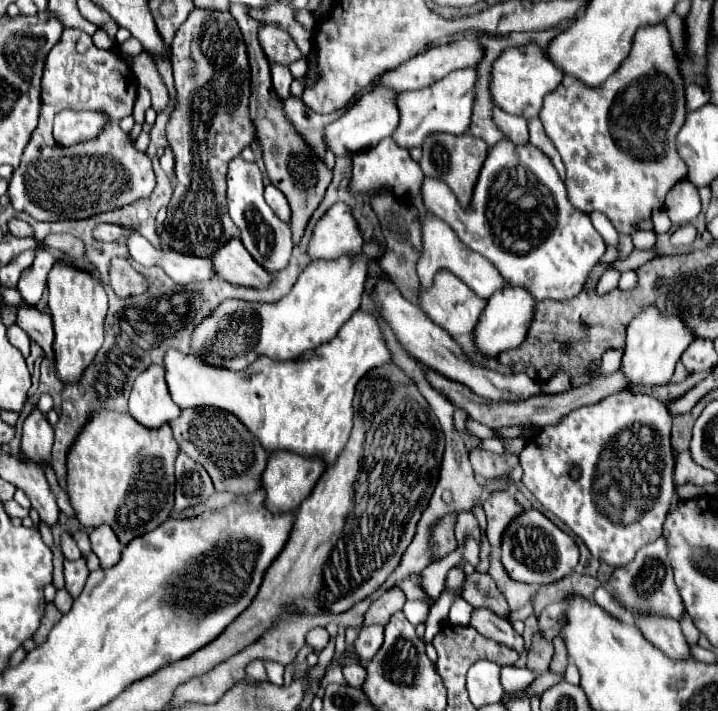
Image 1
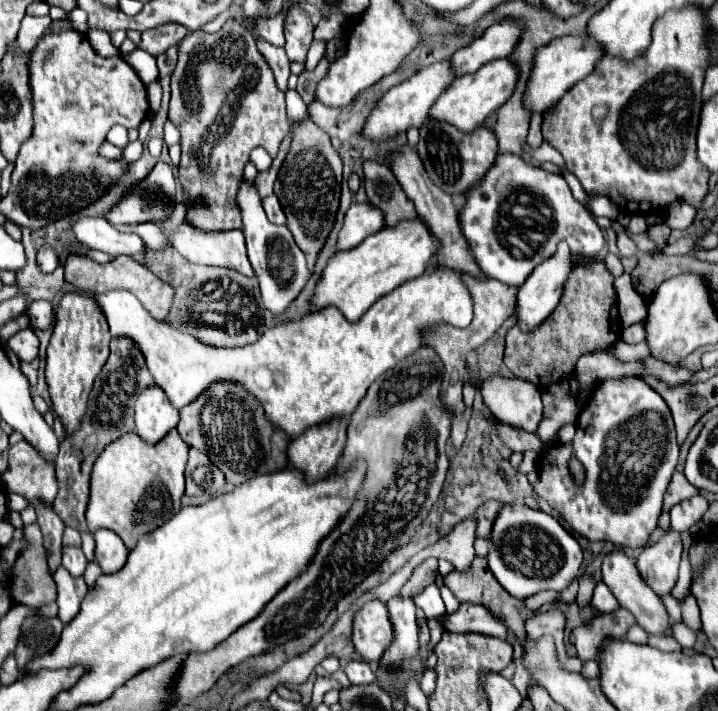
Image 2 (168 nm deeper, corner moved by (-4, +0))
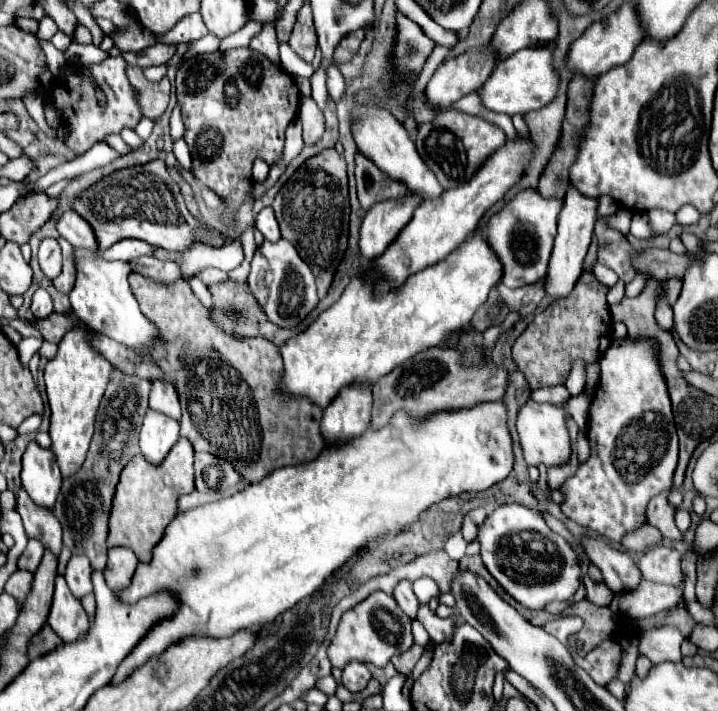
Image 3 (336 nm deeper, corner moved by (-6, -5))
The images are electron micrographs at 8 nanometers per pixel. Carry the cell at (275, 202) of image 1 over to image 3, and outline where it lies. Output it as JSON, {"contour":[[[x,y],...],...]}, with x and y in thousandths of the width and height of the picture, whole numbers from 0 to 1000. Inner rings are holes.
{"contour":[[[379,290],[362,295],[362,301],[357,304],[357,321],[359,321],[359,323],[368,329],[368,335],[376,338],[376,340],[384,340],[384,338],[390,335],[387,309],[384,309],[384,304],[382,304]]]}

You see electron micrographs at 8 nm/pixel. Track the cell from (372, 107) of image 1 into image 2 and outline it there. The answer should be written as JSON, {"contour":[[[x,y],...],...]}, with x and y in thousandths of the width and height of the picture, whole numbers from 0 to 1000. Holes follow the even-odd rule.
{"contour":[[[616,86],[616,89],[602,89],[599,94],[582,100],[577,108],[571,108],[568,114],[557,117],[554,122],[546,122],[521,150],[521,156],[515,159],[513,170],[507,173],[504,190],[515,193],[521,198],[532,198],[532,195],[543,195],[549,190],[554,190],[557,184],[565,184],[568,179],[585,179],[593,165],[596,165],[596,153],[607,145],[607,136],[613,131],[618,131],[618,125],[624,125],[624,120],[635,111],[635,105],[630,103],[630,91],[627,86]]]}

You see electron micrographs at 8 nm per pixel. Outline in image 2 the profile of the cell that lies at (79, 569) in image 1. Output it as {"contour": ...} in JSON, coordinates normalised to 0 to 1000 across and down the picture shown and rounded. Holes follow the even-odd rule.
{"contour":[[[81,797],[75,806],[75,817],[78,817],[78,848],[81,848],[81,871],[86,876],[97,876],[109,859],[111,859],[111,848],[120,837],[120,820],[114,812],[100,812],[97,806],[92,806],[89,797]]]}

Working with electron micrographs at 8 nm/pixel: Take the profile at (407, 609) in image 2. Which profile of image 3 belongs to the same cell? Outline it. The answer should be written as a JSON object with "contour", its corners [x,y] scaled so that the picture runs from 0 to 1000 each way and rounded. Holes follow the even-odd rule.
{"contour":[[[560,816],[549,833],[546,833],[549,844],[554,847],[554,852],[560,855],[560,861],[568,866],[568,869],[579,869],[579,861],[582,861],[582,844],[579,844],[579,835],[574,833],[574,821],[568,816]]]}

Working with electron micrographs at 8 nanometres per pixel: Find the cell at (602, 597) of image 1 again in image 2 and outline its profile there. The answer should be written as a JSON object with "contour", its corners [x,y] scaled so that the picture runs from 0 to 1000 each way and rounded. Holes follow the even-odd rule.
{"contour":[[[883,879],[875,890],[872,890],[872,899],[880,902],[880,904],[889,904],[889,907],[897,907],[903,904],[903,890],[897,885],[891,885],[889,879]]]}

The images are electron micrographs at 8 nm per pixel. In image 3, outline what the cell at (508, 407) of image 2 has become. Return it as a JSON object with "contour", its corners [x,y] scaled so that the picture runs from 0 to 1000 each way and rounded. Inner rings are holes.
{"contour":[[[811,551],[808,557],[797,557],[788,571],[749,568],[744,563],[735,563],[721,577],[721,588],[719,588],[719,605],[721,605],[730,647],[738,655],[760,653],[763,658],[788,650],[791,641],[794,641],[794,616],[791,616],[791,608],[788,608],[786,585],[794,582],[794,585],[799,585],[799,591],[805,596],[819,596],[819,577],[822,577],[822,554],[816,554],[816,551]]]}

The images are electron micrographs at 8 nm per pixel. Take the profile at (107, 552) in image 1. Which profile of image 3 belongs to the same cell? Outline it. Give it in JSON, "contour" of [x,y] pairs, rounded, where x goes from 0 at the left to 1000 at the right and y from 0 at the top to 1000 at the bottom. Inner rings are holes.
{"contour":[[[153,771],[150,774],[150,793],[145,799],[148,821],[159,833],[175,827],[184,816],[189,793],[192,793],[192,785],[187,782],[187,776],[181,776],[175,771]]]}

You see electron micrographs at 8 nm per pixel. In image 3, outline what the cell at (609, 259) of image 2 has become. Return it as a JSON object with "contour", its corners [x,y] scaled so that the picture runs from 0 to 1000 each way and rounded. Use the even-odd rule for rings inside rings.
{"contour":[[[827,371],[827,377],[825,377],[825,383],[827,383],[827,388],[841,399],[841,402],[855,402],[858,397],[861,397],[861,385],[855,383],[855,380],[850,380],[847,374],[841,374],[841,371]]]}

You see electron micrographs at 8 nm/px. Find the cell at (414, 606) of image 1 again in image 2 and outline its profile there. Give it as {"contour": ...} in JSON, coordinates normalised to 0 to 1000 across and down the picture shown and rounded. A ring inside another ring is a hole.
{"contour":[[[607,820],[596,823],[582,840],[577,840],[577,848],[579,848],[579,854],[585,854],[593,862],[596,871],[613,868],[621,859],[618,857],[618,845],[613,840],[613,828],[610,828]]]}

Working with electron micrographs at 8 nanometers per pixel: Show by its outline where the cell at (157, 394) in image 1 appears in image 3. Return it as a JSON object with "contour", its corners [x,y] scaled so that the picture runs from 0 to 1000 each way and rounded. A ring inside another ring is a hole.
{"contour":[[[206,577],[195,605],[195,633],[203,647],[212,653],[223,653],[226,644],[231,644],[237,630],[245,624],[248,605],[248,591],[217,577]]]}

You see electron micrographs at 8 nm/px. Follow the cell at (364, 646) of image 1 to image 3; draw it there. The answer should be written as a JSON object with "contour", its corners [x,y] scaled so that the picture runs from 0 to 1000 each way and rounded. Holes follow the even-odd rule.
{"contour":[[[521,833],[518,838],[513,838],[476,866],[471,889],[457,911],[457,925],[468,940],[479,940],[490,928],[532,940],[543,931],[549,920],[565,917],[574,906],[577,897],[571,889],[571,869],[565,869],[565,864],[554,858],[554,850],[549,847],[546,838],[535,833]]]}

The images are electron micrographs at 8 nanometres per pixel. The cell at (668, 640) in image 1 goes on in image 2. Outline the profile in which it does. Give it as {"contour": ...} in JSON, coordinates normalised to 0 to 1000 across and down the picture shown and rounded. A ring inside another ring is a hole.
{"contour":[[[855,772],[847,775],[838,783],[838,817],[850,826],[850,831],[855,834],[855,840],[861,842],[864,854],[875,857],[883,862],[883,868],[889,871],[889,879],[900,885],[900,890],[908,893],[925,893],[925,887],[930,885],[930,862],[928,854],[922,851],[919,840],[914,834],[908,834],[908,828],[903,828],[903,823],[897,820],[897,814],[891,812],[891,803],[886,800],[886,789],[880,783],[875,783],[866,772]]]}

